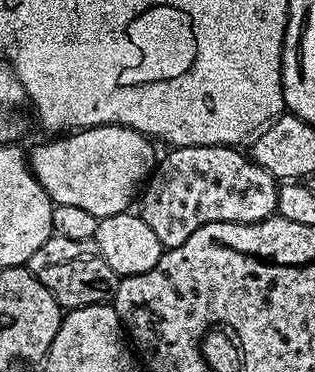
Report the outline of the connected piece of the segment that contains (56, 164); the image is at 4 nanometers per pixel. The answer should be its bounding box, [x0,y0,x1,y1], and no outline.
[29,124,157,218]

